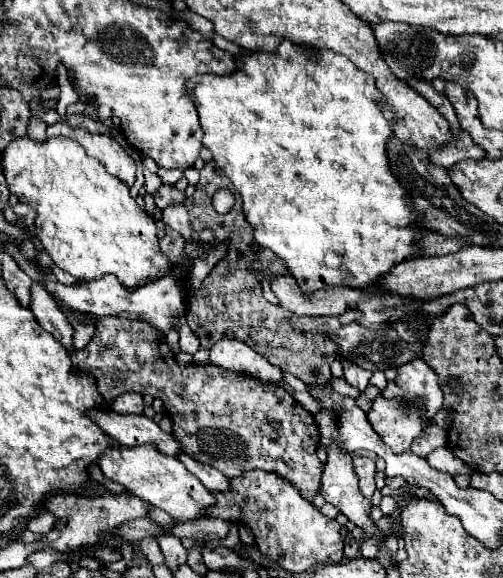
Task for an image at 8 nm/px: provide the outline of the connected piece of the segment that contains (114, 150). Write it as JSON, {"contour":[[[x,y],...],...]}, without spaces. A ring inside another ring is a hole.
{"contour":[[[62,120],[46,128],[46,138],[52,136],[76,140],[80,146],[84,146],[88,156],[94,156],[100,164],[104,164],[104,168],[108,168],[108,174],[120,178],[126,186],[134,186],[136,164],[108,134],[92,134],[86,128],[74,128],[66,120]]]}

